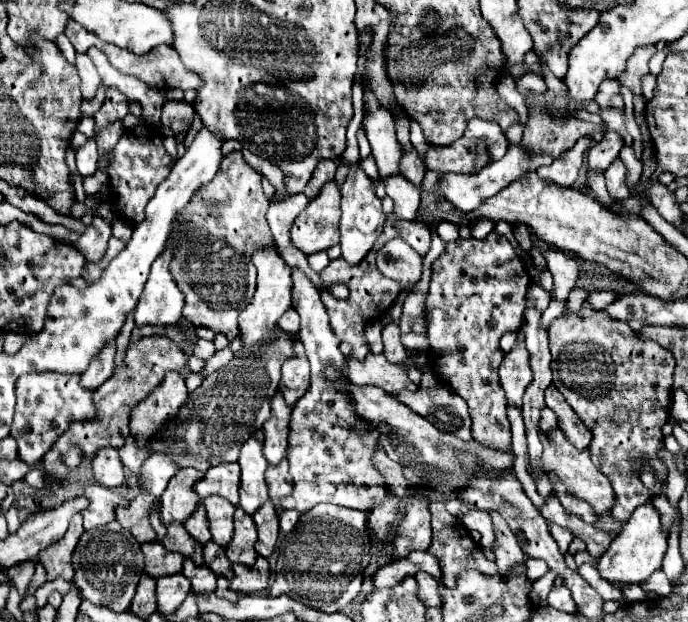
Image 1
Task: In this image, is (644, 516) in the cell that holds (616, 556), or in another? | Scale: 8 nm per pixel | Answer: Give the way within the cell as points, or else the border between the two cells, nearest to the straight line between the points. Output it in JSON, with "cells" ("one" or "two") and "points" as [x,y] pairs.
{"cells":"one","points":[[618,557]]}

